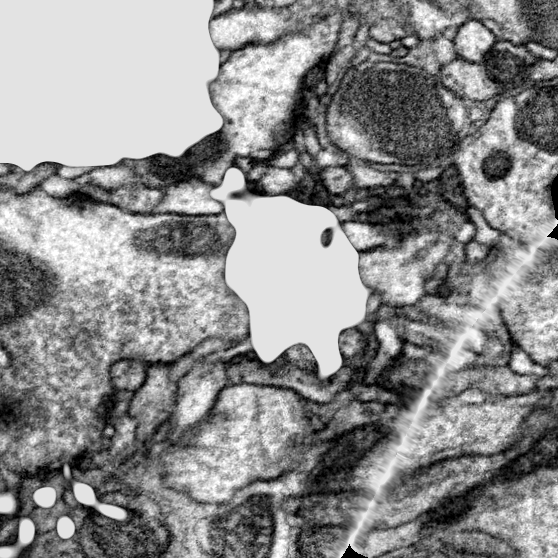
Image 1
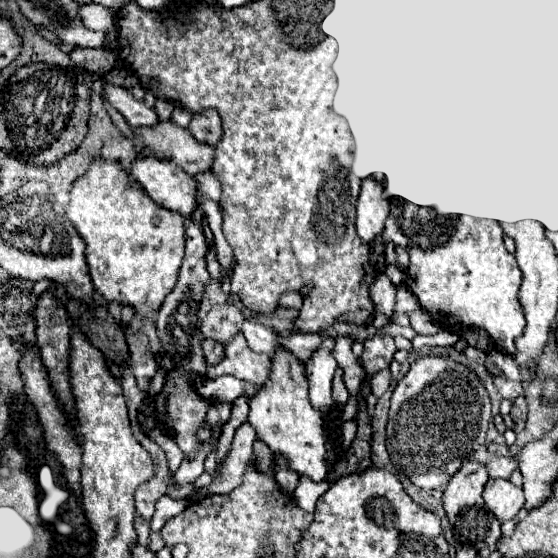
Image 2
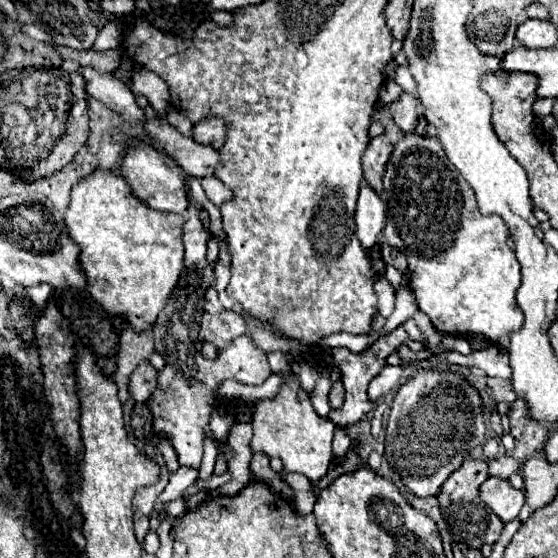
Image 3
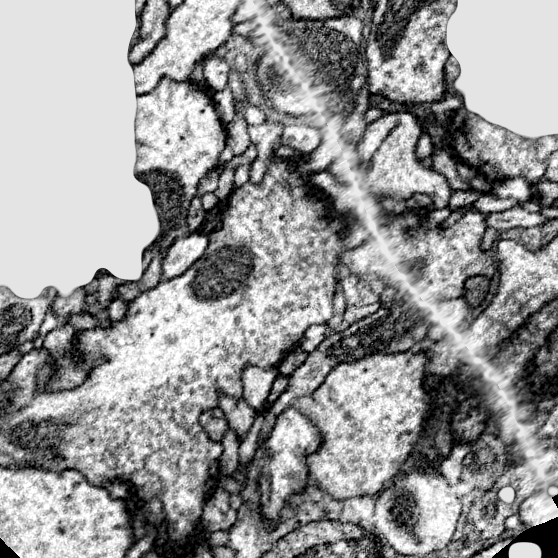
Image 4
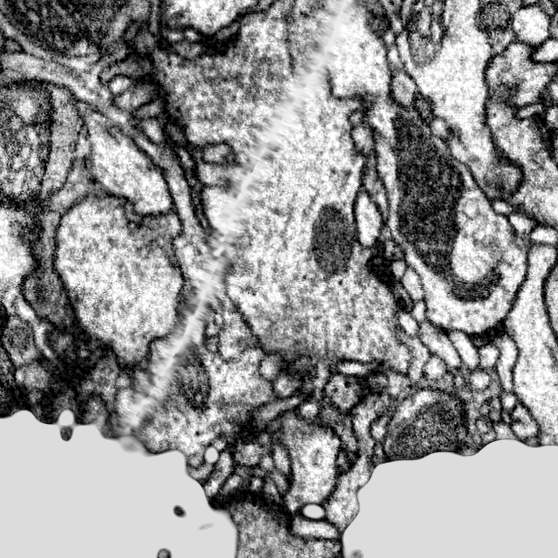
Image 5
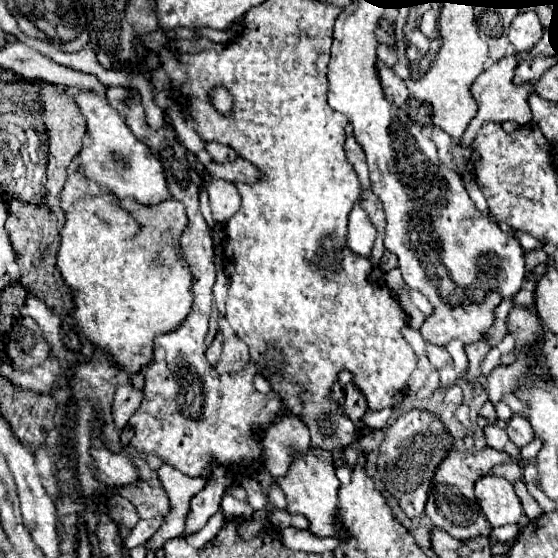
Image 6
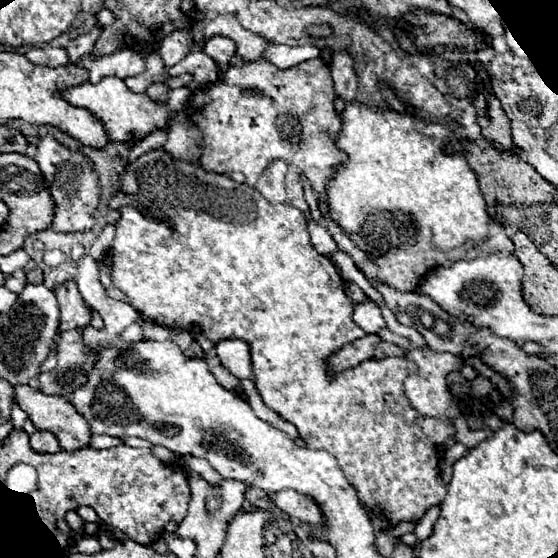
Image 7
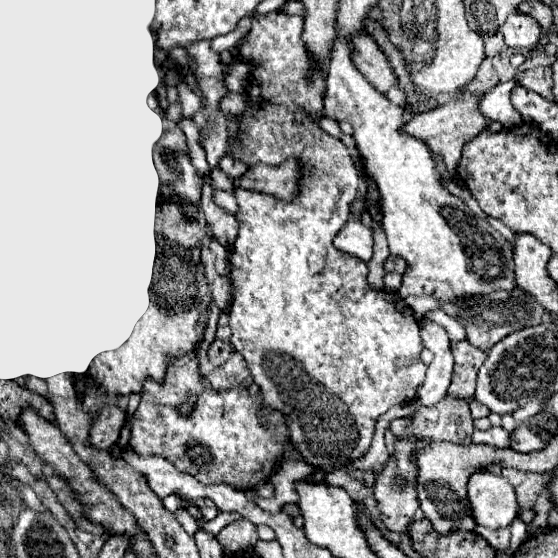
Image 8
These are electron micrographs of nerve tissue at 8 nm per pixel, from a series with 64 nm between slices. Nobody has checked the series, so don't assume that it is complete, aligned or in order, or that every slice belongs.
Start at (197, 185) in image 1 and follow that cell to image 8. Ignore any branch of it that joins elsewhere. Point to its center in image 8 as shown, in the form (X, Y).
(356, 239)

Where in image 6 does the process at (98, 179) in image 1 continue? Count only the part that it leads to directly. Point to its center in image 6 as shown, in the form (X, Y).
(395, 89)

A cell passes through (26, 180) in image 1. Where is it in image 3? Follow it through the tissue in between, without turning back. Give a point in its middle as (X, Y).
(398, 13)

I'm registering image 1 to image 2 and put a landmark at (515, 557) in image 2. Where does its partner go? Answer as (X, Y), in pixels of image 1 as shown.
(530, 25)

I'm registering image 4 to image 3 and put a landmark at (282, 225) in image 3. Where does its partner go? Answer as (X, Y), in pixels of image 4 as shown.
(240, 318)

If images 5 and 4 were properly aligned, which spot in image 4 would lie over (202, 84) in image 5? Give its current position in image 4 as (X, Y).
(172, 471)

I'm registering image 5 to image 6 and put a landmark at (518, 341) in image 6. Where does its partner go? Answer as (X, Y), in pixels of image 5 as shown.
(522, 333)

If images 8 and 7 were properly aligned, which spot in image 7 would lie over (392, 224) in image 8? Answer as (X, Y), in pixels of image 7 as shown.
(213, 386)

